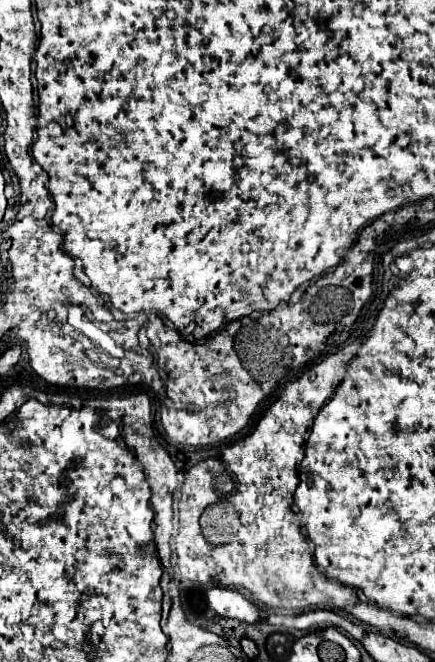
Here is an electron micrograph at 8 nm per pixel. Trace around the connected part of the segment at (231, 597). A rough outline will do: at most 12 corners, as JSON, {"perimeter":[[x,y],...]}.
{"perimeter":[[211,588],[207,602],[223,618],[249,624],[261,610],[237,590]]}

